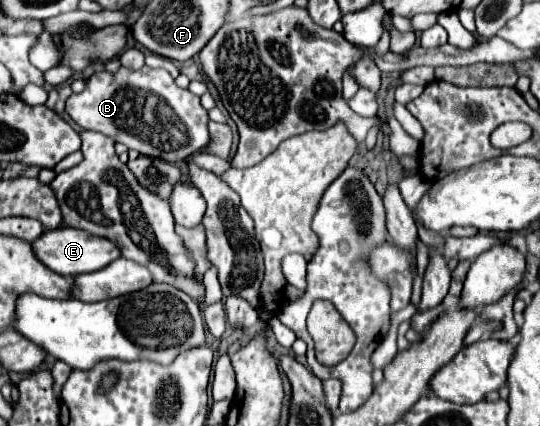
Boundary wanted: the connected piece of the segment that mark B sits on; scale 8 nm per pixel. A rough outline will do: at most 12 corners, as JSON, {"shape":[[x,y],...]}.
{"shape":[[161,68],[99,70],[65,112],[173,164],[209,142],[199,96]]}

